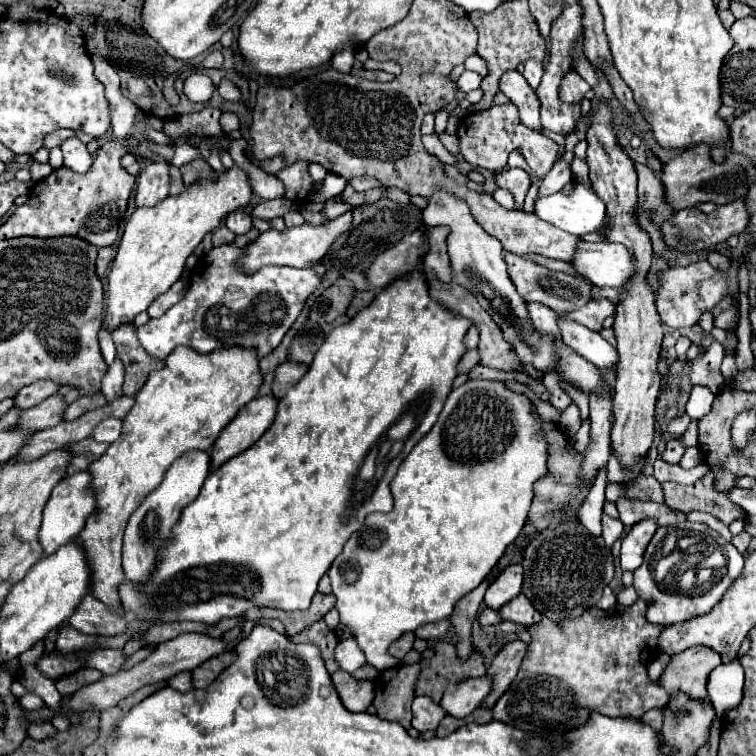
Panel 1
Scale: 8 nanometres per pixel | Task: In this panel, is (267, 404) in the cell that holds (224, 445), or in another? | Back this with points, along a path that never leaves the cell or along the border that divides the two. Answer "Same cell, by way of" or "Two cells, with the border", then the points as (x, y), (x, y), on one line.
Same cell, by way of (261, 419)

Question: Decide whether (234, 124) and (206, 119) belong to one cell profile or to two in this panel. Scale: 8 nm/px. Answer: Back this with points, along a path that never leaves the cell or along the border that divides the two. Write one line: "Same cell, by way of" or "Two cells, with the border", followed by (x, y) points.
Two cells, with the border (222, 112), (222, 115), (220, 117), (221, 128), (223, 128), (223, 132), (225, 132), (225, 134), (231, 136)

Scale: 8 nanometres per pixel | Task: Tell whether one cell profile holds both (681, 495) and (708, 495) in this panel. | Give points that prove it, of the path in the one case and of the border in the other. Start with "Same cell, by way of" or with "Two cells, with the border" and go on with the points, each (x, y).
Same cell, by way of (700, 502)

